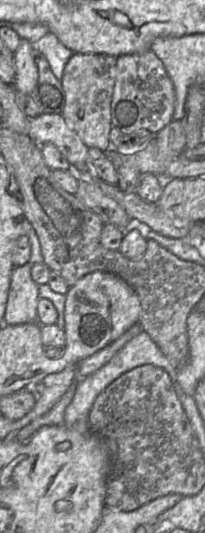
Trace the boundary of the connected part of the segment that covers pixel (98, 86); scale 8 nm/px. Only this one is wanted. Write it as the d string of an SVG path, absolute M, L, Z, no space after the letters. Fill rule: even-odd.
M73 53L66 63L61 79L65 93L62 116L67 126L94 152L111 149L111 100L117 74L116 58L106 54Z

